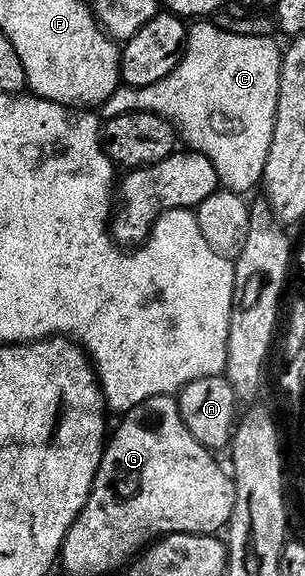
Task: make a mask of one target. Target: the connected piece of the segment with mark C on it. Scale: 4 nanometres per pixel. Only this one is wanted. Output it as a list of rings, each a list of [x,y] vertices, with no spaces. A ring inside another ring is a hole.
[[[197,24],[191,30],[191,45],[184,51],[182,60],[179,65],[175,67],[167,76],[163,76],[163,80],[159,80],[153,85],[149,85],[147,88],[137,88],[133,86],[121,85],[112,94],[112,96],[106,101],[101,110],[102,115],[106,119],[118,118],[119,116],[135,113],[150,113],[158,115],[165,119],[166,122],[176,124],[185,129],[185,138],[183,134],[183,142],[186,142],[188,149],[193,152],[200,151],[200,153],[206,154],[207,157],[213,161],[213,167],[217,169],[218,183],[226,191],[233,191],[234,194],[240,196],[247,195],[248,190],[253,190],[262,185],[265,177],[265,165],[267,164],[267,156],[271,152],[271,144],[275,140],[275,120],[277,119],[277,113],[279,112],[279,96],[281,95],[281,64],[283,61],[282,47],[277,47],[272,42],[272,37],[266,36],[264,38],[256,38],[250,34],[244,32],[238,32],[238,34],[228,34],[225,30],[216,30],[213,26],[201,26],[205,24]]]

